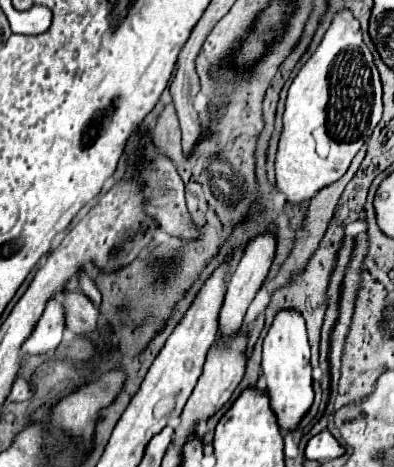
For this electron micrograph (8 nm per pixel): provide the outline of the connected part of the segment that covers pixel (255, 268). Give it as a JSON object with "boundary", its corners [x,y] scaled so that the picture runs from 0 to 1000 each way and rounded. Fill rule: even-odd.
{"boundary":[[[665,501],[665,505],[650,505],[645,518],[629,527],[629,535],[619,540],[614,557],[604,561],[594,587],[584,591],[584,604],[574,612],[574,630],[569,630],[569,651],[558,660],[558,677],[553,677],[553,719],[569,719],[569,724],[589,724],[609,698],[614,698],[614,685],[624,677],[624,664],[635,655],[635,647],[645,642],[650,625],[660,621],[660,612],[670,608],[675,591],[680,591],[680,578],[690,570],[690,557],[695,557],[695,535],[701,535],[701,518],[695,518],[695,505],[690,501]]]}

